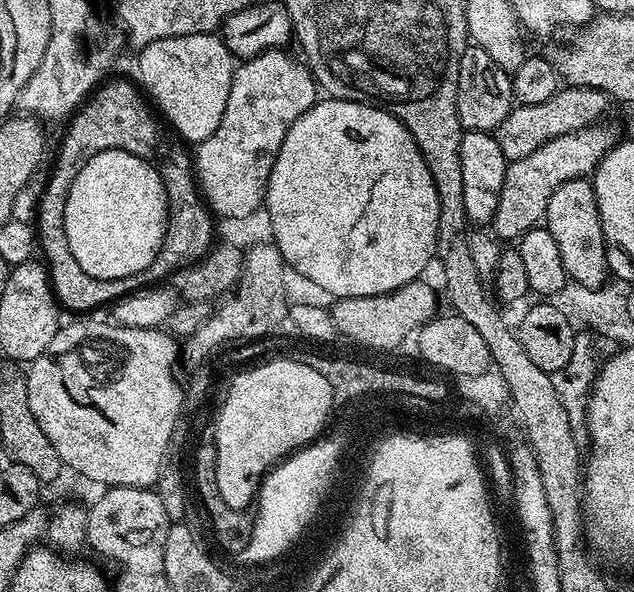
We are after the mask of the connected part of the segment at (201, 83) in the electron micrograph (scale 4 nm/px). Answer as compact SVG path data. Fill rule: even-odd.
M216 33L175 36L140 47L138 54L141 54L137 58L140 85L151 102L153 97L152 105L165 113L166 120L190 144L210 138L219 128L219 120L223 120L233 83L235 56L224 41Z

